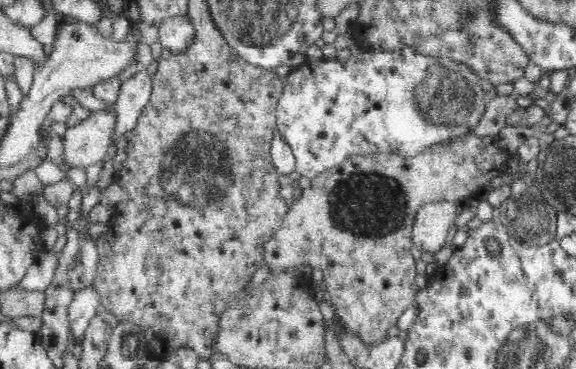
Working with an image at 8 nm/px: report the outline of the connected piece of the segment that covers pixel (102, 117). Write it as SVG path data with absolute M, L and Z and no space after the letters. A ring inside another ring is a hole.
M114 104L93 111L91 115L64 133L64 162L67 166L87 168L100 163L118 125Z

